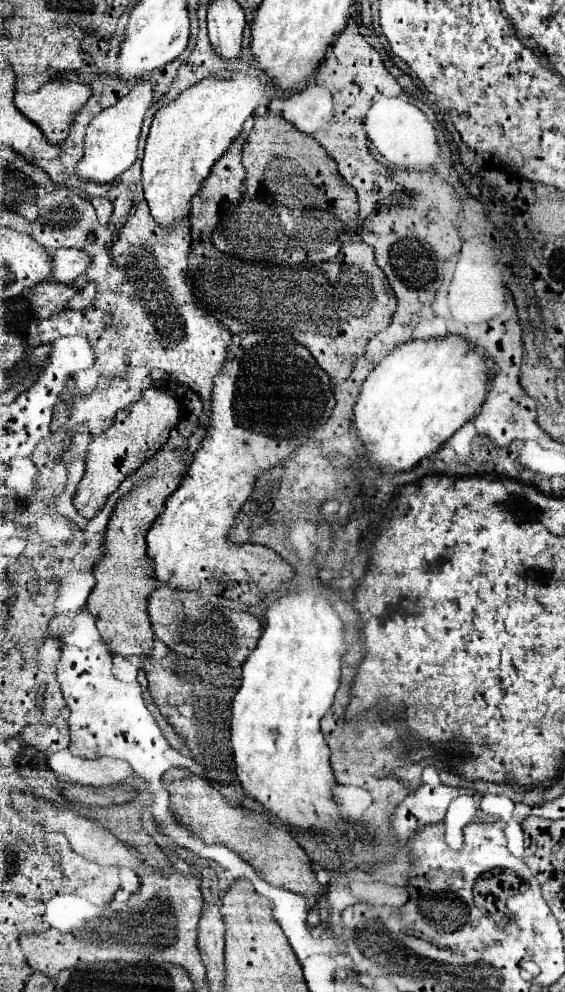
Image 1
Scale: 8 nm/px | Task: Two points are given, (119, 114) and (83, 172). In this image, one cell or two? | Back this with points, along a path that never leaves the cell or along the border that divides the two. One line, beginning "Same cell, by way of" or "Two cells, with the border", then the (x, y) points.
Same cell, by way of (96, 161)

